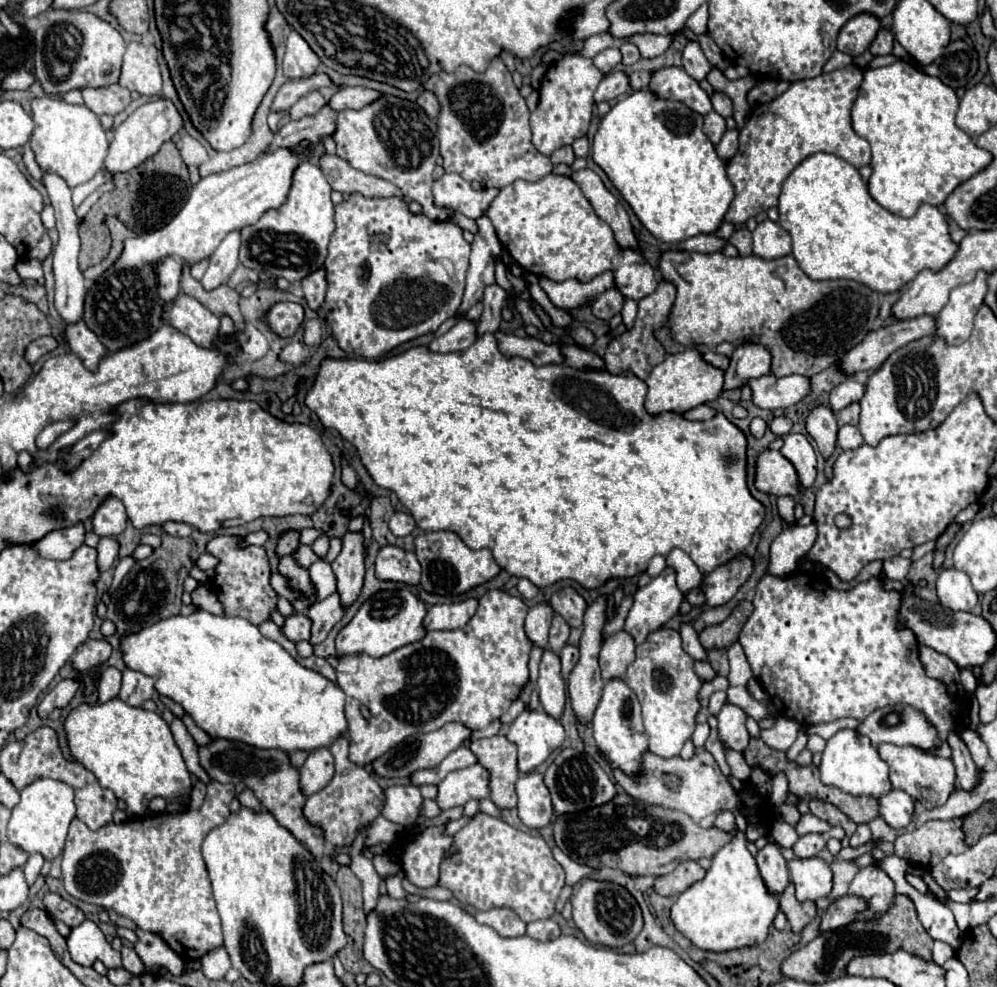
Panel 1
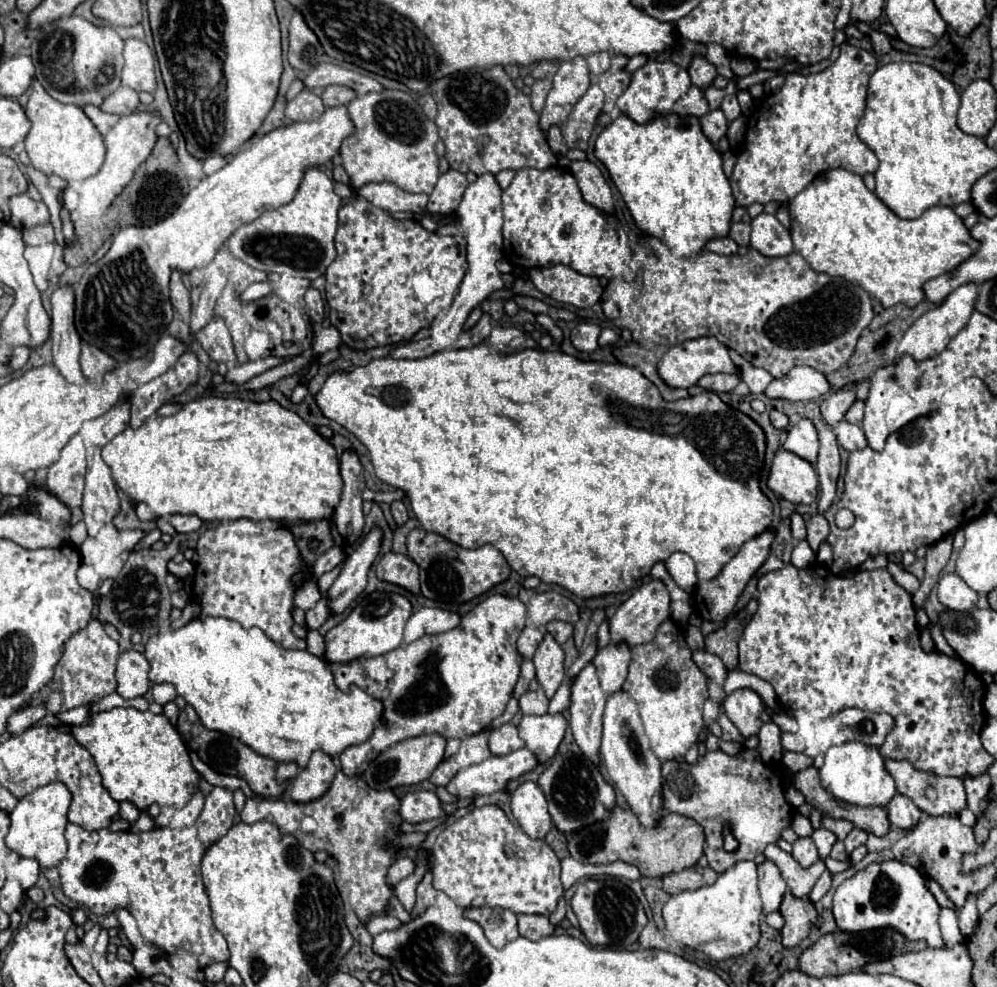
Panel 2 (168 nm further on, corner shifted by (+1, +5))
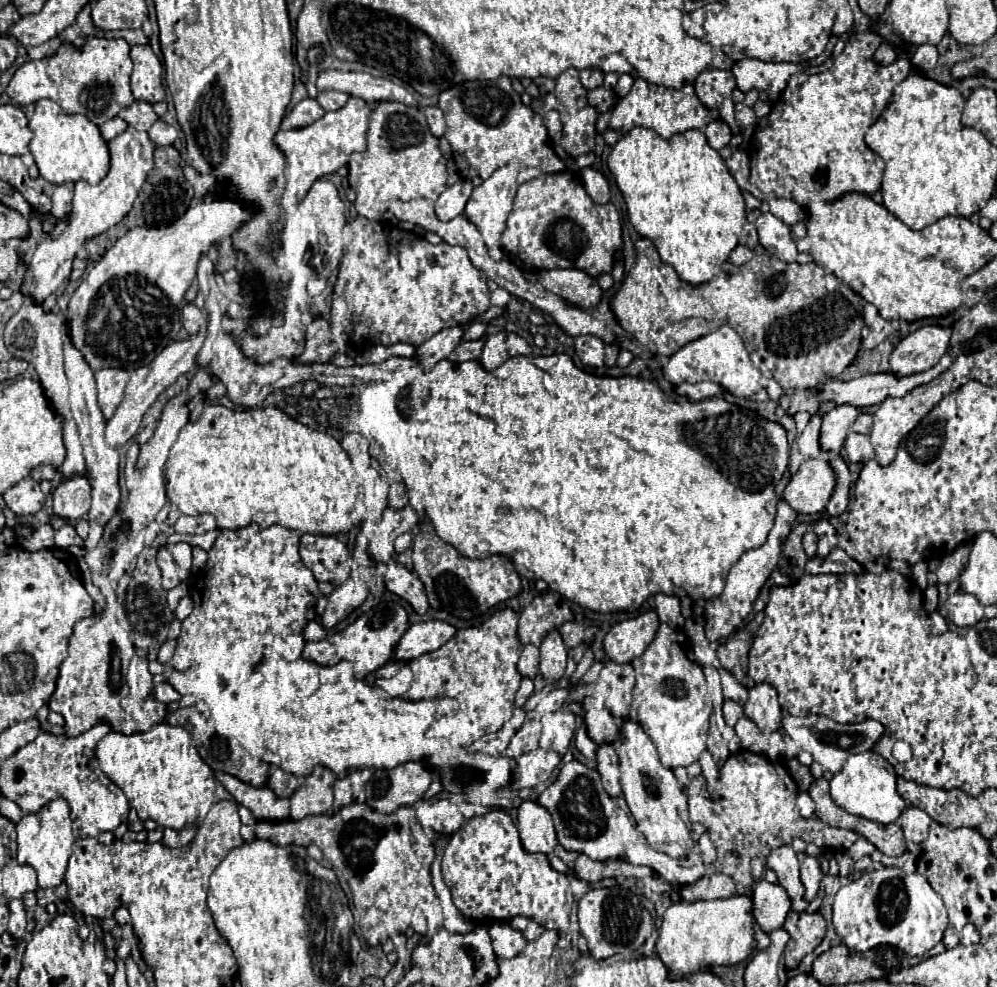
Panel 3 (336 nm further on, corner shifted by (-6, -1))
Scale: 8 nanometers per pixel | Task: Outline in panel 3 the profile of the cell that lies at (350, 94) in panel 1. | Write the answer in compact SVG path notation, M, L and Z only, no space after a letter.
M319 92L315 100L325 112L331 112L331 110L339 110L347 102L347 98L349 96L341 94L341 92Z

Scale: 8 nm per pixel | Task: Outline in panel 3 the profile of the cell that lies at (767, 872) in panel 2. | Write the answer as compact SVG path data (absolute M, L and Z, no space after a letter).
M757 880L751 898L753 898L753 918L765 934L783 926L787 914L791 912L791 900L787 898L781 886Z

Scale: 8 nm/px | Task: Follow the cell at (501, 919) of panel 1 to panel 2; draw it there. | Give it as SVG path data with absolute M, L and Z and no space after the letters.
M480 906L480 908L466 908L464 916L478 922L484 928L486 938L490 944L496 948L502 948L506 942L518 938L518 916L506 908L490 908L490 906Z

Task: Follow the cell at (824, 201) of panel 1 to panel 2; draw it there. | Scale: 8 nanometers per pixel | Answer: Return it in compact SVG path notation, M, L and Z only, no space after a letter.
M838 166L828 168L818 174L802 192L798 192L790 202L790 236L794 242L794 250L804 256L804 260L814 268L814 272L824 272L828 276L842 276L850 282L860 284L866 292L878 298L885 308L904 302L914 306L924 300L922 284L930 278L942 276L954 270L960 262L970 258L978 250L978 242L970 236L968 228L948 206L932 206L924 210L920 218L902 220L898 218L880 198L870 192L862 180L862 176Z

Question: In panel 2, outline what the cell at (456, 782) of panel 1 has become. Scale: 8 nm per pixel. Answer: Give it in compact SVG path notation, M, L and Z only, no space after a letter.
M520 748L508 756L490 756L488 760L474 764L458 772L446 786L454 798L470 798L480 794L492 794L504 790L506 782L532 770L536 758L528 748Z

